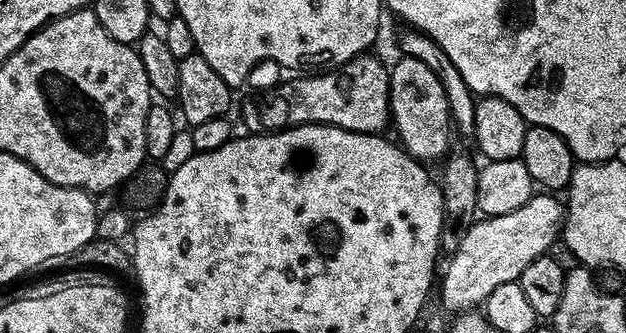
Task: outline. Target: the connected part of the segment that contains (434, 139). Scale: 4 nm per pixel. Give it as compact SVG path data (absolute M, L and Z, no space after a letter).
M399 58L395 67L389 68L390 73L390 117L392 127L398 130L397 142L408 154L419 161L426 159L441 160L451 150L450 135L452 136L452 124L450 122L450 110L448 109L448 97L444 93L444 85L440 85L440 77L424 65L424 61Z

